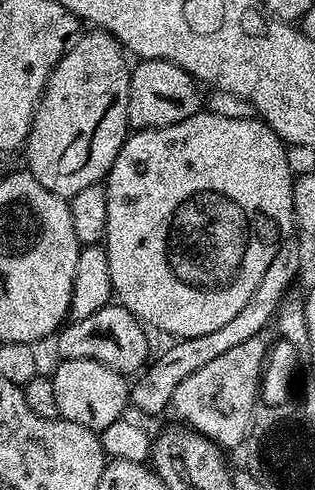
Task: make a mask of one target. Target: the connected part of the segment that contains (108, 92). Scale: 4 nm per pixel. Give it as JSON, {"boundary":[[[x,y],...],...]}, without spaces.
{"boundary":[[[83,32],[56,63],[42,98],[38,100],[38,110],[34,113],[24,146],[26,161],[30,164],[27,165],[28,172],[41,185],[67,199],[74,197],[76,191],[84,191],[84,187],[97,185],[105,178],[128,136],[126,116],[131,66],[126,65],[127,54],[111,33],[90,32],[94,33]]]}

